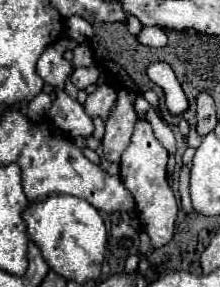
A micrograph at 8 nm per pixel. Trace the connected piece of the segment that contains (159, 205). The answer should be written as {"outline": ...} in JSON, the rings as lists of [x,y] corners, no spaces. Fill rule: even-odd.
{"outline":[[[139,119],[135,123],[135,131],[131,137],[129,147],[125,149],[121,157],[121,179],[127,191],[135,199],[135,211],[139,217],[139,223],[143,231],[151,237],[153,247],[163,247],[173,237],[173,227],[177,221],[179,205],[173,195],[173,189],[167,183],[167,149],[159,143],[159,139],[153,135],[153,127],[147,119]]]}

